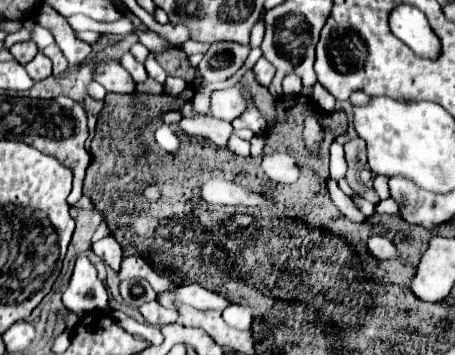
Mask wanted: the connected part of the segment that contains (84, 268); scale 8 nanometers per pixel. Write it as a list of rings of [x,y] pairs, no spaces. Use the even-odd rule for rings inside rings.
[[[79,256],[75,262],[73,276],[69,280],[67,290],[63,292],[63,304],[67,310],[75,312],[83,318],[89,312],[107,312],[107,288],[97,278],[95,266],[87,260],[87,256]]]

